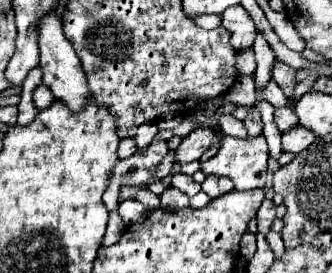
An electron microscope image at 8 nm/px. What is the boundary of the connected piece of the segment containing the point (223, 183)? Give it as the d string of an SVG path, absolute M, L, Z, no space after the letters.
M206 176L206 180L202 182L202 190L210 196L210 198L218 198L230 190L234 190L234 184L230 178L226 176Z

